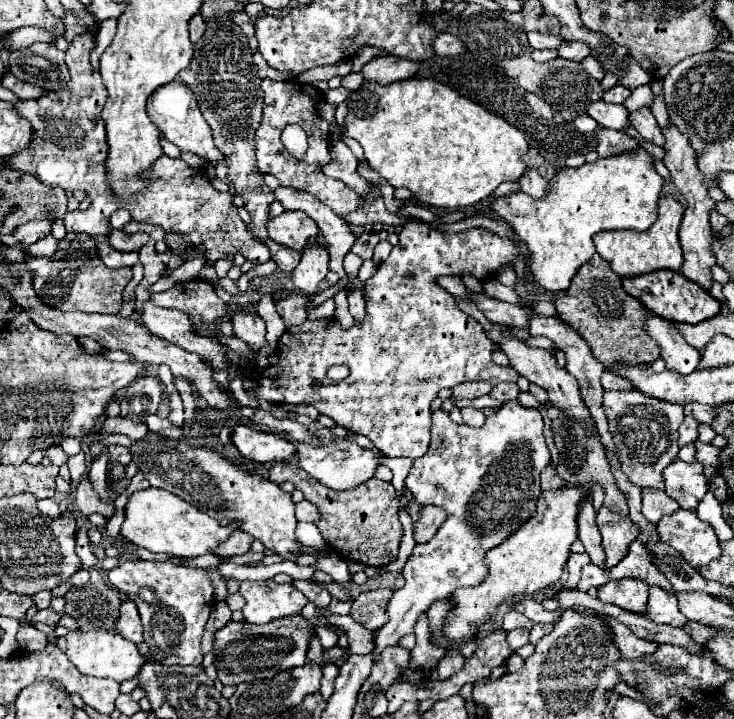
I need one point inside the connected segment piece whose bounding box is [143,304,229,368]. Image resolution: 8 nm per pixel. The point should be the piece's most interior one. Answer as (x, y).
(173, 325)

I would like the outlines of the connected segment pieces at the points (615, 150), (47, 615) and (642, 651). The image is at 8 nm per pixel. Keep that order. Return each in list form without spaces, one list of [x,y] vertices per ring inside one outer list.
[[[601,126],[597,128],[597,140],[599,140],[599,146],[597,146],[599,158],[609,158],[609,156],[615,156],[615,154],[623,154],[625,150],[631,152],[639,144],[637,140],[629,138],[623,132],[607,130],[607,128],[601,128]]]
[[[47,608],[47,610],[37,610],[35,620],[37,620],[37,622],[45,622],[45,624],[49,624],[49,626],[57,626],[57,622],[61,620],[61,614],[55,614],[55,610],[51,610],[51,608]]]
[[[604,617],[603,619],[607,621],[611,632],[613,632],[615,645],[619,646],[619,652],[621,652],[623,658],[627,658],[627,660],[637,660],[637,658],[643,658],[643,656],[647,656],[647,654],[655,654],[657,644],[637,638],[627,626],[614,618]]]

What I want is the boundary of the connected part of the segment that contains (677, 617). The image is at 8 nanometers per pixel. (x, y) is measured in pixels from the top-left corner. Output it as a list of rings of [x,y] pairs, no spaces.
[[[659,586],[649,588],[649,614],[645,616],[649,616],[653,622],[671,624],[675,628],[683,628],[689,622],[677,606],[677,596]]]

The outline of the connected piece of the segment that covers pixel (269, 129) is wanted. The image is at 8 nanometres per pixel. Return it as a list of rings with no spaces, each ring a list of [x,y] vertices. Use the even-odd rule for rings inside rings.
[[[263,80],[261,88],[265,92],[265,108],[263,108],[263,120],[261,126],[255,134],[257,142],[257,166],[263,174],[273,174],[281,186],[291,186],[295,190],[303,190],[319,198],[325,206],[329,206],[337,216],[345,216],[347,212],[353,212],[359,204],[359,196],[347,188],[343,182],[329,178],[321,172],[321,166],[329,162],[329,126],[335,118],[335,108],[327,104],[325,96],[315,90],[311,84],[301,84],[301,82],[273,82],[273,80]],[[287,124],[299,124],[309,138],[309,148],[305,156],[293,158],[287,148],[281,144],[281,130]]]

